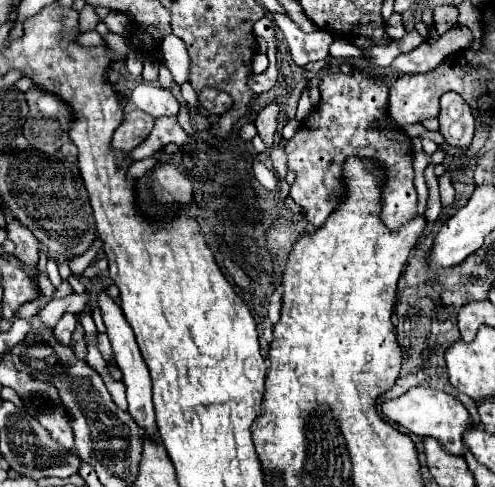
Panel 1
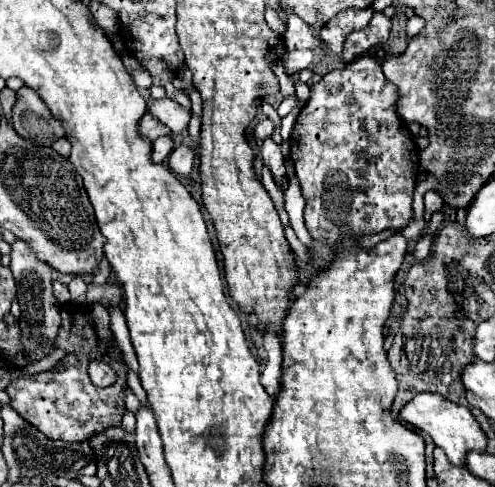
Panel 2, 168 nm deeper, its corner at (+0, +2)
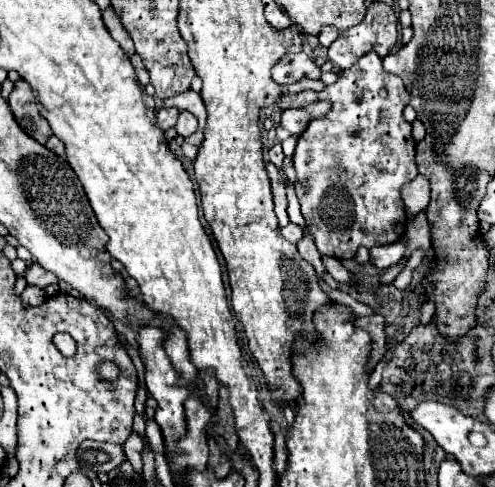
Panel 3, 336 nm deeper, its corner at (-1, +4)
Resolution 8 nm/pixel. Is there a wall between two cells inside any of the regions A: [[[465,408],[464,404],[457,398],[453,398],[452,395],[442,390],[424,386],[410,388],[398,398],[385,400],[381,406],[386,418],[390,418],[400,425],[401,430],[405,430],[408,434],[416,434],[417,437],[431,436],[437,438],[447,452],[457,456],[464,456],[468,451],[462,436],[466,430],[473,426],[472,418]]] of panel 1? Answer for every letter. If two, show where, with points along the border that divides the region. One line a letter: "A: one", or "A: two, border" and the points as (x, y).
A: one

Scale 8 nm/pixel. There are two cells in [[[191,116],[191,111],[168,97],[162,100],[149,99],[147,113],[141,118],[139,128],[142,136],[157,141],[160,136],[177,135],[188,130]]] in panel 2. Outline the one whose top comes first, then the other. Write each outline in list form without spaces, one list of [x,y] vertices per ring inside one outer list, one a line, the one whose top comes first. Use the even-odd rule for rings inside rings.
[[[168,97],[162,100],[149,99],[147,101],[147,113],[151,113],[162,124],[165,124],[166,128],[169,128],[171,135],[177,135],[184,130],[188,130],[189,120],[191,120],[192,116],[191,111]]]
[[[145,113],[139,122],[139,128],[142,136],[151,141],[157,141],[160,136],[170,135],[169,128],[162,124],[158,118],[151,113]]]

